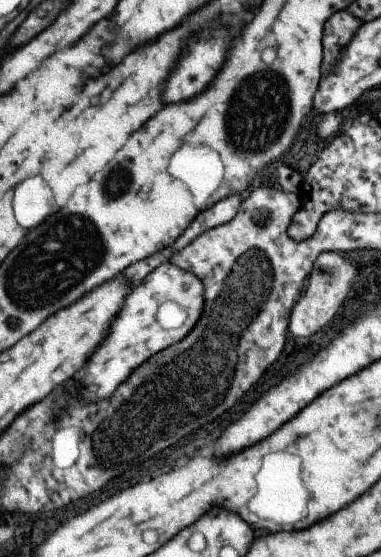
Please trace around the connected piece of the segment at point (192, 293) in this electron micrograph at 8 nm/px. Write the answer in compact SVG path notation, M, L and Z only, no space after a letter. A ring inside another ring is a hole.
M168 262L159 264L150 274L144 277L142 282L133 286L128 296L124 298L122 308L118 310L118 314L110 322L106 338L96 346L96 350L92 352L88 362L84 364L84 372L78 378L80 386L76 388L76 392L80 392L80 394L76 394L76 396L82 398L84 402L100 402L100 400L110 398L114 388L124 378L128 378L132 370L138 368L153 354L182 340L192 330L196 320L200 318L202 306L204 306L204 288L194 274L180 270L178 266ZM166 300L182 302L184 308L188 310L186 322L176 330L162 330L158 326L156 310Z

